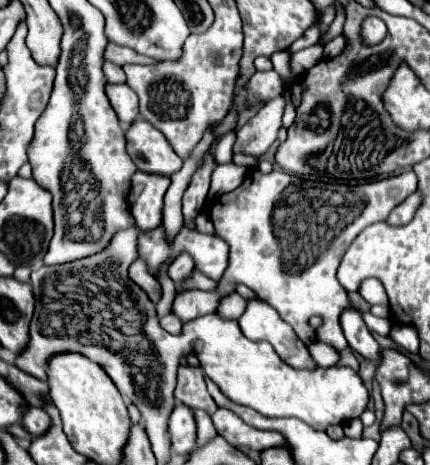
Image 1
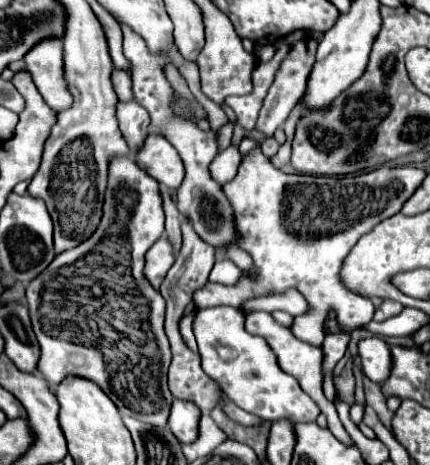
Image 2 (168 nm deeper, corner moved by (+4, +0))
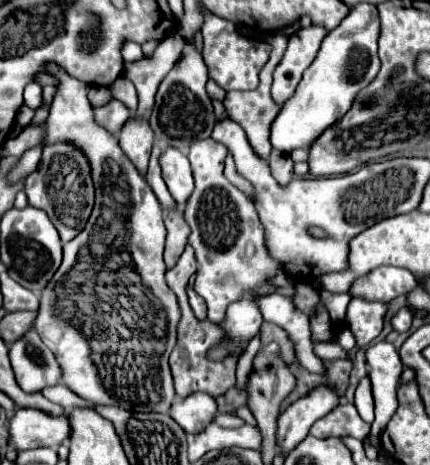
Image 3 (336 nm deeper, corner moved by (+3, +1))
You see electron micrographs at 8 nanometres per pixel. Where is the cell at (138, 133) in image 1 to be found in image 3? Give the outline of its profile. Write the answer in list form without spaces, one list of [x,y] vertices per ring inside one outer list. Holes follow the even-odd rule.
[[[166,148],[160,158],[160,164],[162,164],[164,182],[172,198],[176,200],[178,208],[184,208],[186,198],[190,198],[194,190],[194,178],[192,178],[192,170],[190,170],[190,162],[186,154],[182,154],[176,148]]]

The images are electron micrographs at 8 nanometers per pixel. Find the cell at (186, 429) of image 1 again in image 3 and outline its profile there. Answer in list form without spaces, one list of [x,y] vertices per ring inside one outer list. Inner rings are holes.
[[[194,392],[182,400],[174,400],[170,416],[184,428],[188,434],[202,432],[216,416],[218,404],[216,398],[206,392]]]

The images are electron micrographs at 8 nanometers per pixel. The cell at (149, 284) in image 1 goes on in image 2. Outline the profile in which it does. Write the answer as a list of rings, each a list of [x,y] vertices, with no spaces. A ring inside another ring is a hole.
[[[163,235],[163,237],[147,251],[147,255],[145,255],[145,269],[143,269],[143,273],[145,273],[147,281],[153,285],[153,289],[159,289],[159,285],[161,285],[165,273],[169,271],[169,267],[173,265],[173,261],[175,261],[173,249],[171,249],[167,237]]]

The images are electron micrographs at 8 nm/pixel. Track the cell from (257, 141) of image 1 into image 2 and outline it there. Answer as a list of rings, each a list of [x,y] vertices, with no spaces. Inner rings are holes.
[[[313,39],[299,41],[291,47],[287,59],[281,63],[277,77],[275,77],[275,83],[271,85],[271,89],[269,89],[265,101],[263,101],[263,107],[261,107],[261,113],[259,113],[259,119],[257,119],[257,127],[255,127],[257,131],[265,133],[265,137],[271,137],[275,133],[275,129],[287,119],[289,111],[295,107],[299,97],[303,95],[303,91],[307,87],[307,77],[311,73],[313,63],[315,63],[315,49],[317,49],[317,41],[313,41]]]

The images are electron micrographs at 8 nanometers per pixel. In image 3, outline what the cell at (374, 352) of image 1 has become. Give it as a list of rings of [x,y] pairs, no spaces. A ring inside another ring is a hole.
[[[390,342],[372,344],[366,350],[366,362],[370,368],[368,376],[372,380],[372,392],[376,402],[376,420],[372,422],[370,434],[380,436],[398,408],[396,390],[400,386],[400,374],[404,366],[398,350]]]

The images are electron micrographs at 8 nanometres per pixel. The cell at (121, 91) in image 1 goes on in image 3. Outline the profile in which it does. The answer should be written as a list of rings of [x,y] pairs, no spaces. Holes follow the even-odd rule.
[[[142,118],[128,120],[124,128],[120,130],[118,140],[120,140],[120,148],[124,150],[124,154],[132,160],[136,170],[144,176],[148,170],[148,158],[150,158],[150,150],[154,144],[154,134],[148,122]]]

